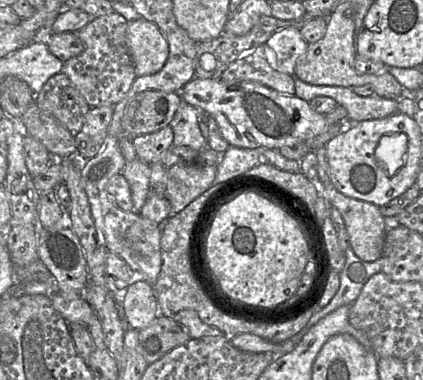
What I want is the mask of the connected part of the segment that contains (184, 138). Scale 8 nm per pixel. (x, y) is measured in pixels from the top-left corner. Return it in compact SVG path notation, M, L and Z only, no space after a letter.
M183 101L170 126L174 132L174 146L190 147L197 151L207 148L208 143L200 131L198 109L195 106Z

